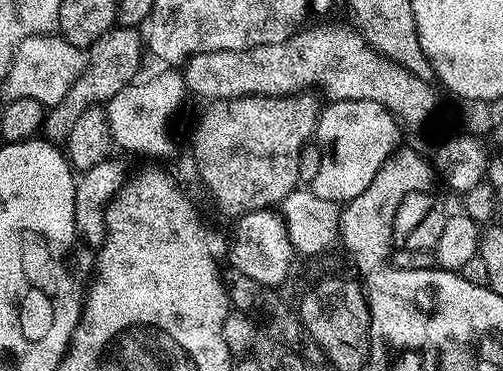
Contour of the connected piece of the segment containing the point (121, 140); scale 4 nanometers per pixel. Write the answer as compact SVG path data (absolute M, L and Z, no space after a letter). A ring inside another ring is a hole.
M171 68L163 70L165 71L156 74L153 82L149 78L133 81L106 101L105 117L108 118L110 139L116 147L129 148L135 142L149 142L157 138L149 148L153 155L165 158L172 152L172 142L159 137L162 136L166 123L187 97L187 89L184 75L180 71Z

